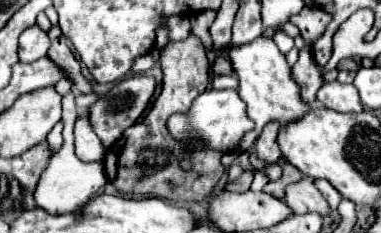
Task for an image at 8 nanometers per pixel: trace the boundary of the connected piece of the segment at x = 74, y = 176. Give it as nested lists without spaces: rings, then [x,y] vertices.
[[[72,91],[62,97],[62,118],[63,122],[63,145],[62,149],[50,159],[46,171],[42,173],[38,187],[36,187],[36,205],[42,207],[50,215],[62,215],[68,211],[74,211],[78,205],[86,203],[96,191],[108,183],[104,165],[102,163],[82,163],[76,153],[74,153],[74,124],[77,119],[77,108],[75,104],[75,95]]]

